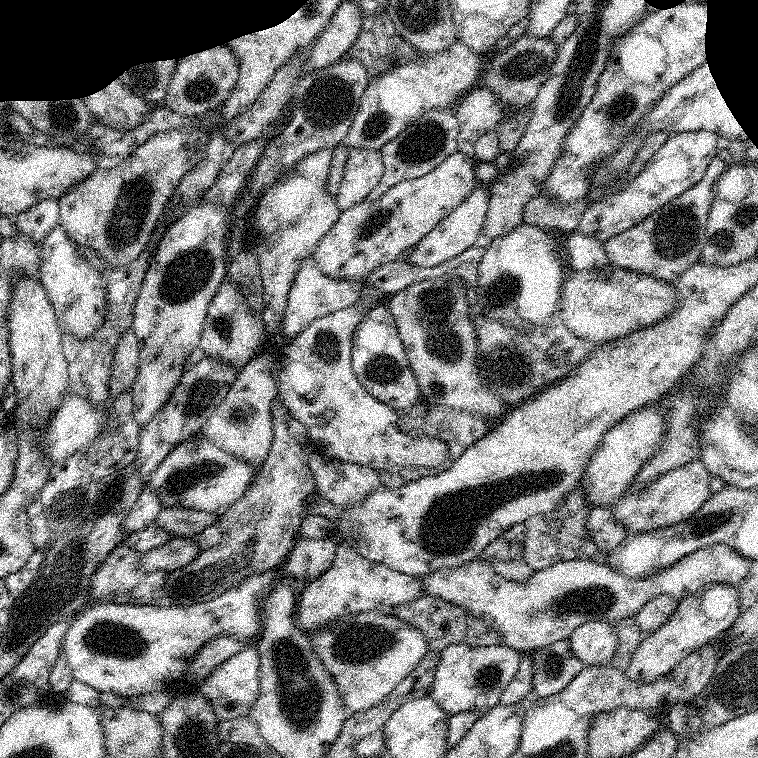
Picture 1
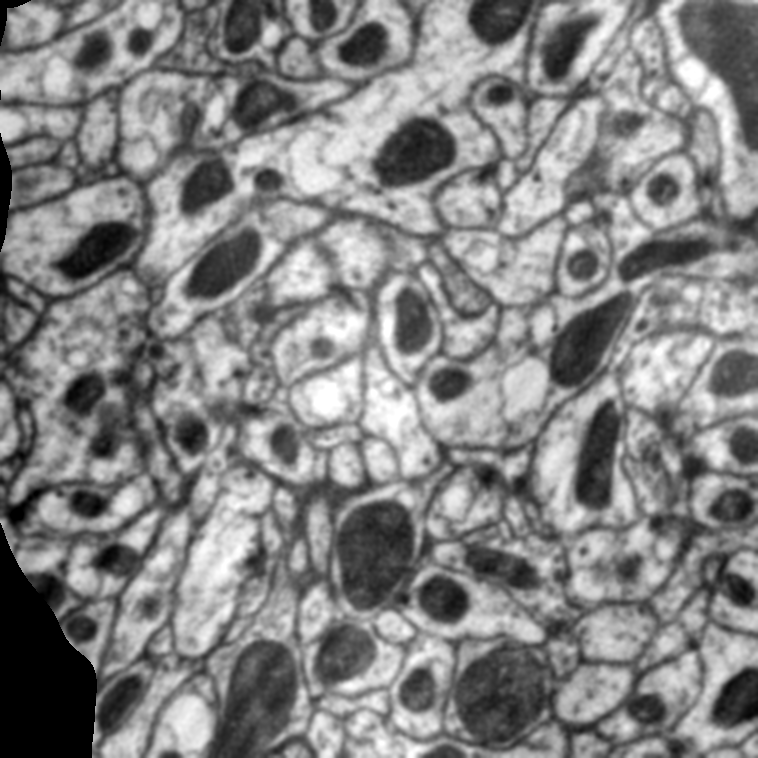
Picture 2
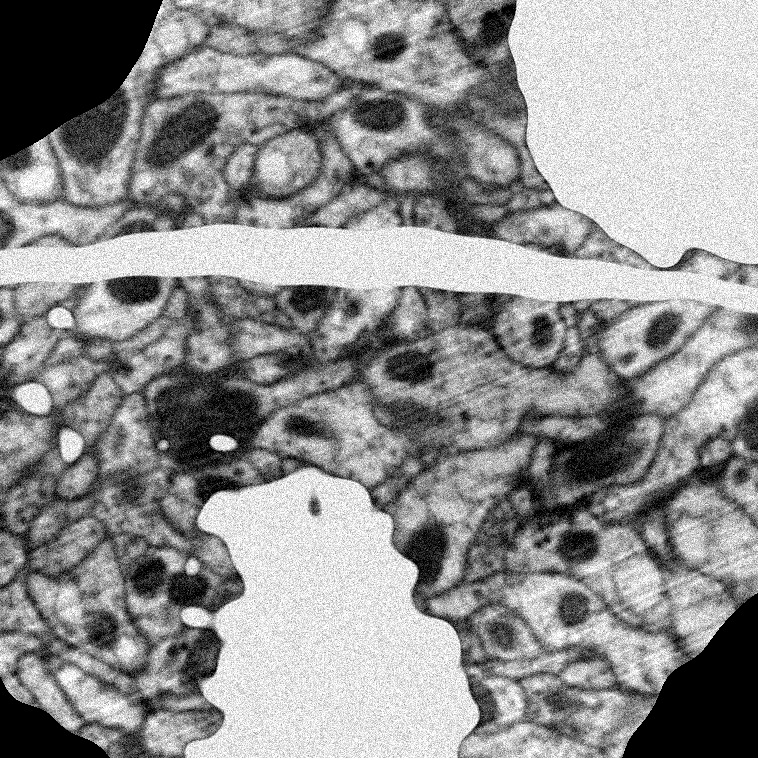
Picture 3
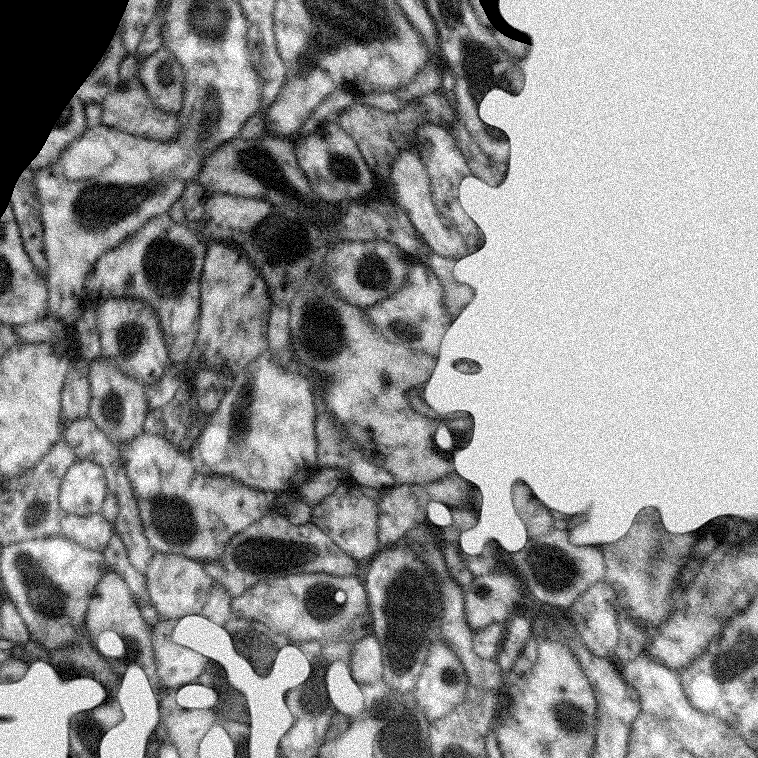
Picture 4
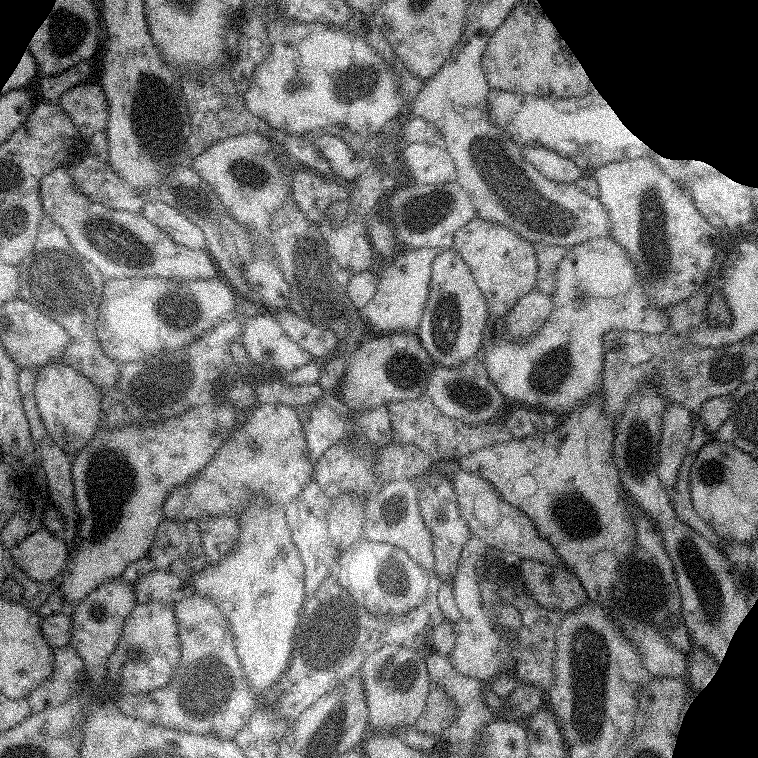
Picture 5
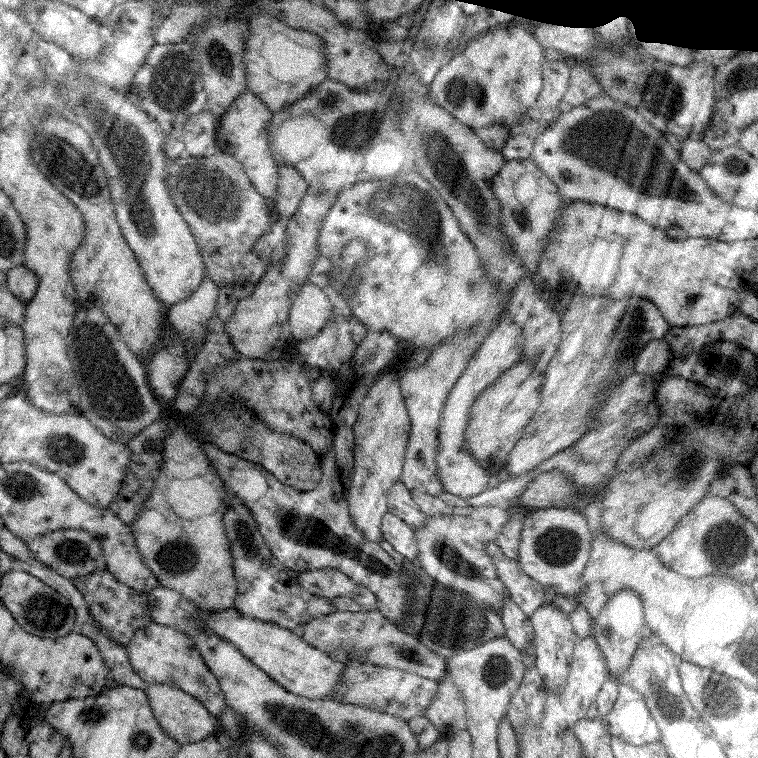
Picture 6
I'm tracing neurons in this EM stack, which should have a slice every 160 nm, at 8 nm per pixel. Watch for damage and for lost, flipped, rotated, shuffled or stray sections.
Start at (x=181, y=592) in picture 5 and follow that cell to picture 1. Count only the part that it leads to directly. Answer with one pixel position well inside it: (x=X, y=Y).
(x=605, y=531)

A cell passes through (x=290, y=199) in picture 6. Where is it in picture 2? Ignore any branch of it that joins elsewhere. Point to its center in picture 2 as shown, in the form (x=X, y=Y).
(x=372, y=159)

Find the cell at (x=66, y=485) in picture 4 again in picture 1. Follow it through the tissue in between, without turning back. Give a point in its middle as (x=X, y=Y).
(x=595, y=643)

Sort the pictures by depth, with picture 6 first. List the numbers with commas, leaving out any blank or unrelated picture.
6, 3, 2, 4, 5, 1

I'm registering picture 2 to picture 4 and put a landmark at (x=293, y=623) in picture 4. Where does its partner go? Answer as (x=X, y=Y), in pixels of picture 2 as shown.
(x=470, y=631)

